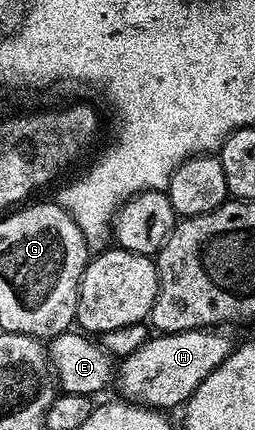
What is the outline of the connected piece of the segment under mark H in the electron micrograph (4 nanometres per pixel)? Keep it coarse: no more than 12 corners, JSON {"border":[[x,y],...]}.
{"border":[[227,331],[152,334],[119,361],[119,395],[179,409],[232,353]]}

